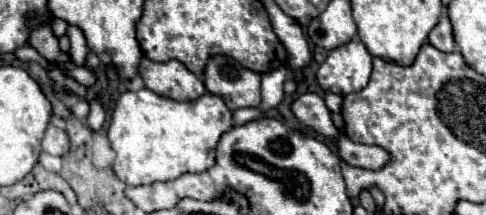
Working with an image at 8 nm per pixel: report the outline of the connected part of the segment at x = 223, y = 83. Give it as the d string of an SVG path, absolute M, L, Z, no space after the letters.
M211 56L205 66L205 88L223 94L231 110L261 106L261 74L243 68L227 56Z

